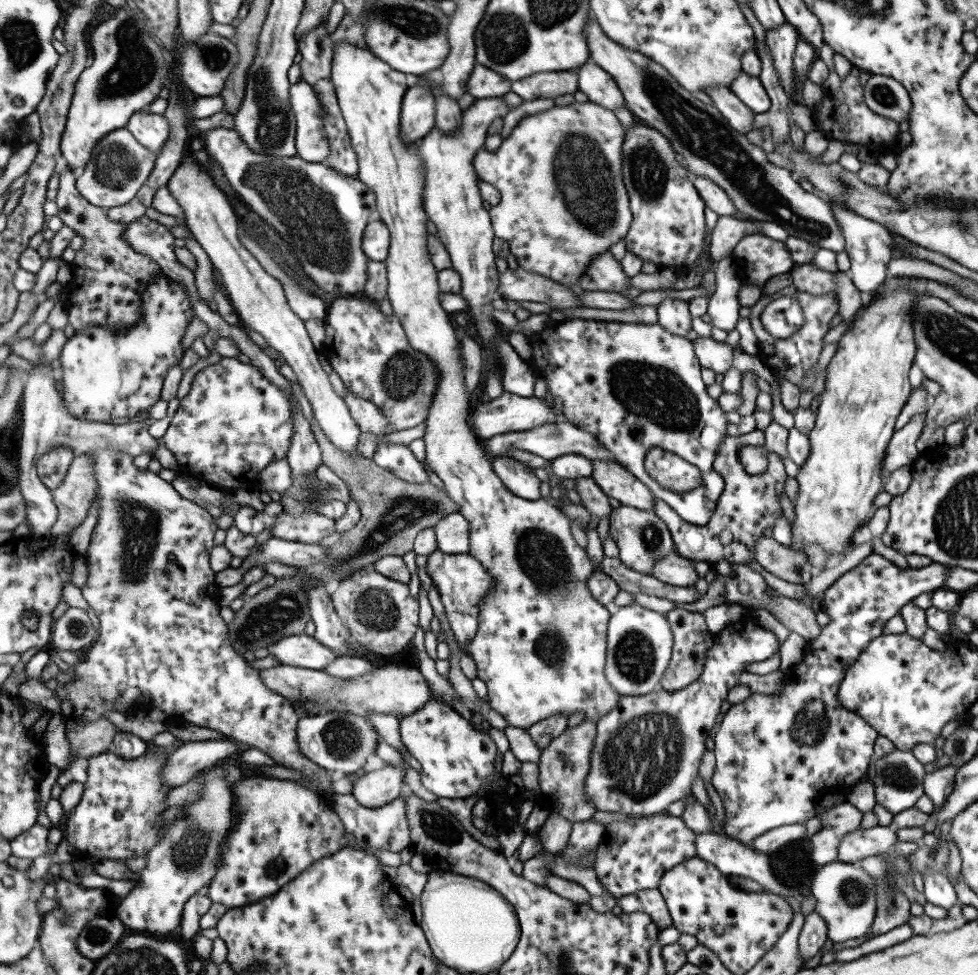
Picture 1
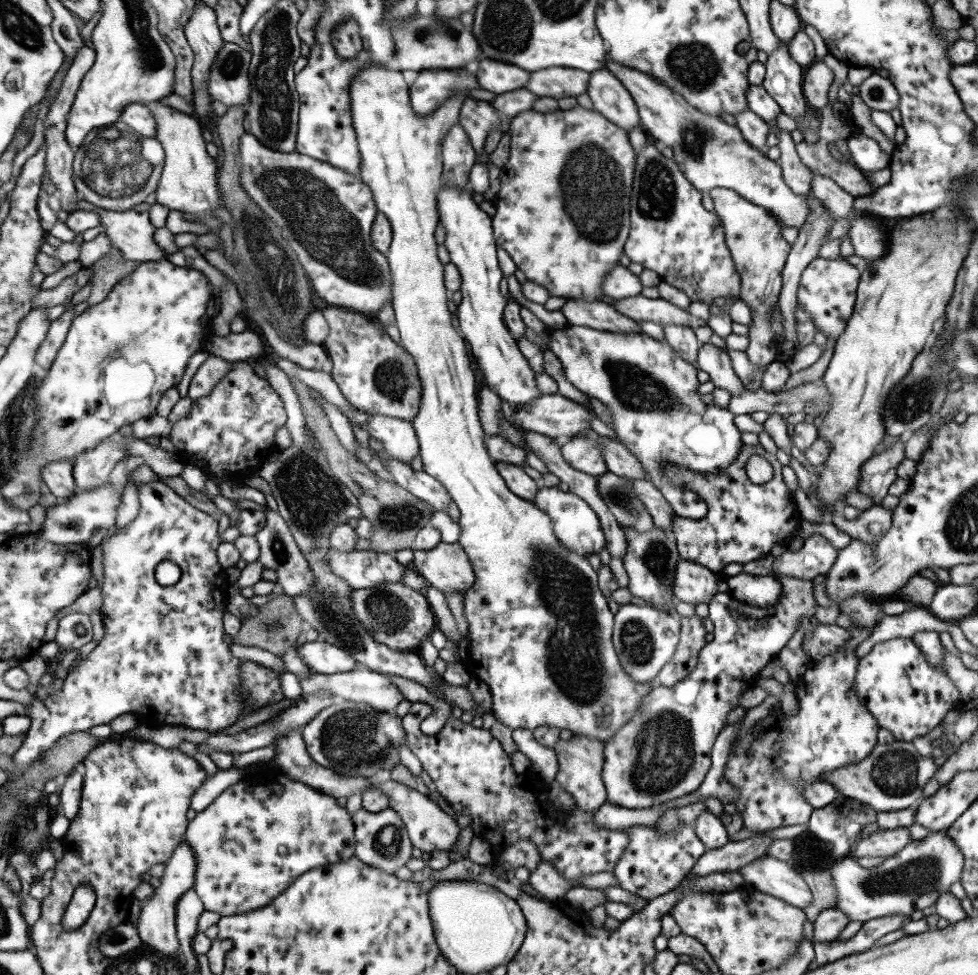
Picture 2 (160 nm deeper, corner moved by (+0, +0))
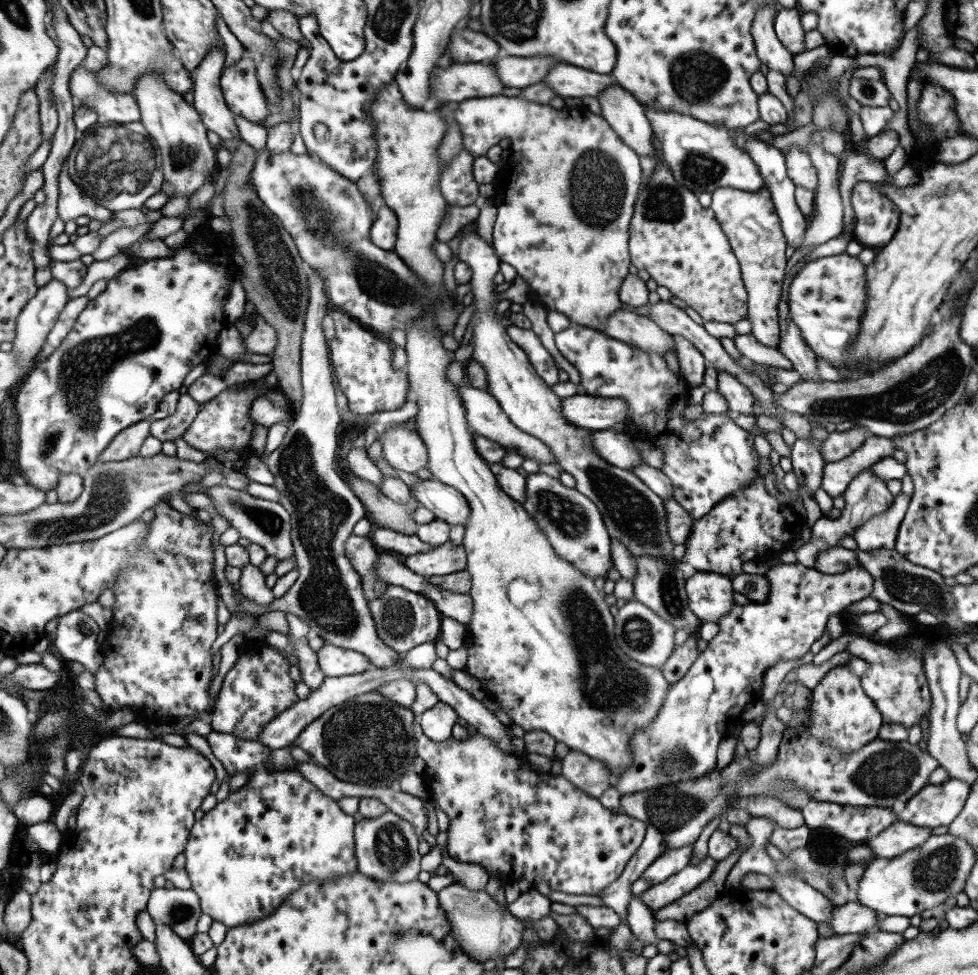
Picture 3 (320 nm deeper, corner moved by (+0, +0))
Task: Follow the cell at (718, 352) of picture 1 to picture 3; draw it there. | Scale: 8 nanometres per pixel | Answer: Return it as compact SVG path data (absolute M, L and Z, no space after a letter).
M717 370L717 372L716 392L726 400L728 411L753 416L753 410L751 410L753 398L749 390L726 372L722 370Z

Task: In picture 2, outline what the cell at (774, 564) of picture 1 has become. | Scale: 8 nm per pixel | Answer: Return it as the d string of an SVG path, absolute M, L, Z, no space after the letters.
M810 535L802 541L799 550L789 550L773 557L772 572L788 577L812 580L815 576L826 575L836 561L838 550L823 537Z

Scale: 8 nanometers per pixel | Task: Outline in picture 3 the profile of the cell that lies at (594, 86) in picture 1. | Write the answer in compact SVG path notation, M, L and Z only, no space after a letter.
M614 82L595 97L601 109L600 115L623 144L632 148L637 156L658 158L651 145L653 134L644 108L630 92Z

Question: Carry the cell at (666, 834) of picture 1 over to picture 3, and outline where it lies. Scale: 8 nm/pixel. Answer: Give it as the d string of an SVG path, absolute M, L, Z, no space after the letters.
M692 844L687 846L681 846L679 848L671 848L662 852L655 861L651 862L651 865L639 875L639 878L649 881L650 887L657 886L661 882L665 882L665 879L669 878L673 874L679 872L679 870L685 869L691 864L692 860Z

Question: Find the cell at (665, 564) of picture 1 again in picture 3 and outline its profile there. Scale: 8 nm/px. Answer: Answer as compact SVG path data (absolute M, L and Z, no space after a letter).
M695 571L684 580L684 589L688 607L701 622L717 622L734 605L730 578L717 573Z

